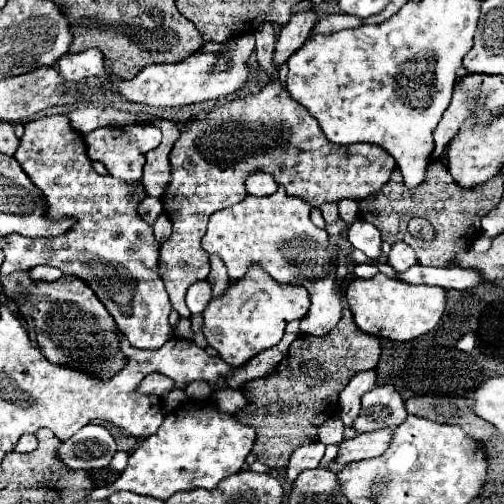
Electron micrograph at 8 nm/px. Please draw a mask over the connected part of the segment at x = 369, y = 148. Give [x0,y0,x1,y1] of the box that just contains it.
[160,77,394,317]

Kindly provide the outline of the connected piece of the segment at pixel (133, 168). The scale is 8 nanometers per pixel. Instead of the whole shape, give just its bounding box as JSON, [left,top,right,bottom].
[84,127,162,179]

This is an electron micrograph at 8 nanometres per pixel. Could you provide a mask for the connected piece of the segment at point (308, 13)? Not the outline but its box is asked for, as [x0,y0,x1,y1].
[274,9,320,65]

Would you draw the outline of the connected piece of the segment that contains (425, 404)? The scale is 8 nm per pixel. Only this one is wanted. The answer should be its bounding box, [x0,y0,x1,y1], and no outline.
[406,397,494,441]

